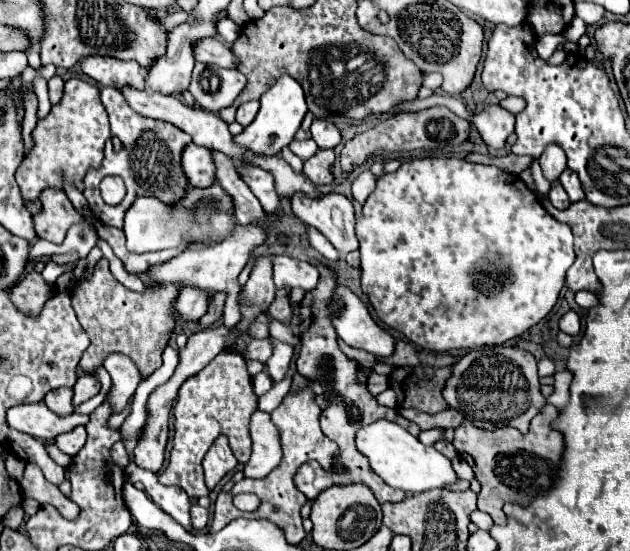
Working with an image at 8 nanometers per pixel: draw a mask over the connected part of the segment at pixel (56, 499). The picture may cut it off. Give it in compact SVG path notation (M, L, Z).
M34 463L26 465L24 477L19 485L22 487L23 500L32 498L39 501L40 504L54 505L60 511L60 515L66 519L74 519L78 515L76 503L72 503L68 497L64 497L56 485L48 483L44 479L42 471Z

